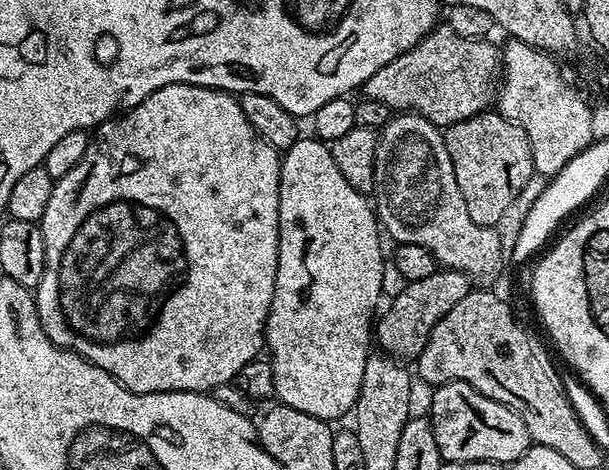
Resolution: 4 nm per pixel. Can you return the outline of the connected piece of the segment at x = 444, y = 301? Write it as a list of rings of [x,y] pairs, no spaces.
[[[436,268],[433,275],[425,279],[409,281],[396,297],[390,298],[387,310],[378,314],[373,325],[373,337],[378,348],[388,357],[396,359],[418,359],[425,343],[429,343],[429,335],[433,335],[433,327],[454,305],[461,303],[467,293],[472,292],[472,278],[466,277],[456,269]]]

